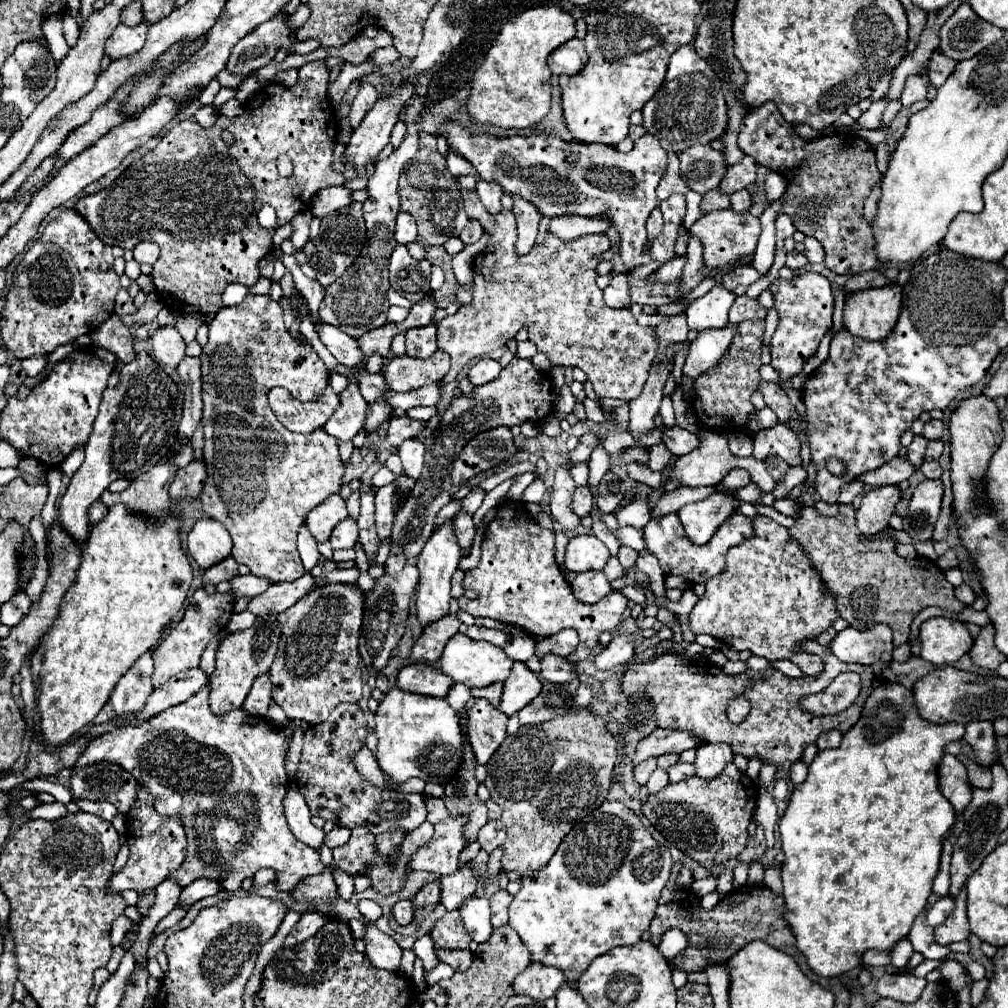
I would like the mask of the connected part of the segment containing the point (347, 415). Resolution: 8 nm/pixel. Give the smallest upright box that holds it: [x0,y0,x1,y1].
[324,377,368,441]

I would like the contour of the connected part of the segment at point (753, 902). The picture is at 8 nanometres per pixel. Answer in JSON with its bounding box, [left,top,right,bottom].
[648,863,826,985]

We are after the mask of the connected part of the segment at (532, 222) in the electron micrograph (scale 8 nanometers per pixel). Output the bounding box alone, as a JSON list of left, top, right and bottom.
[512,197,542,255]

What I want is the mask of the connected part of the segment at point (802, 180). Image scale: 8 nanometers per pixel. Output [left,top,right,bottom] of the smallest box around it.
[740,103,880,275]

